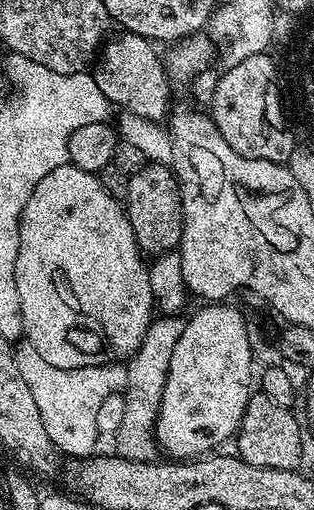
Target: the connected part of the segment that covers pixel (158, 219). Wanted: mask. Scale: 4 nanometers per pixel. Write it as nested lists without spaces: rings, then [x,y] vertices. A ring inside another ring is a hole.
[[[147,162],[136,173],[129,175],[130,190],[126,213],[137,242],[149,257],[157,258],[169,250],[179,249],[184,233],[184,203],[180,197],[180,184],[169,165]]]

